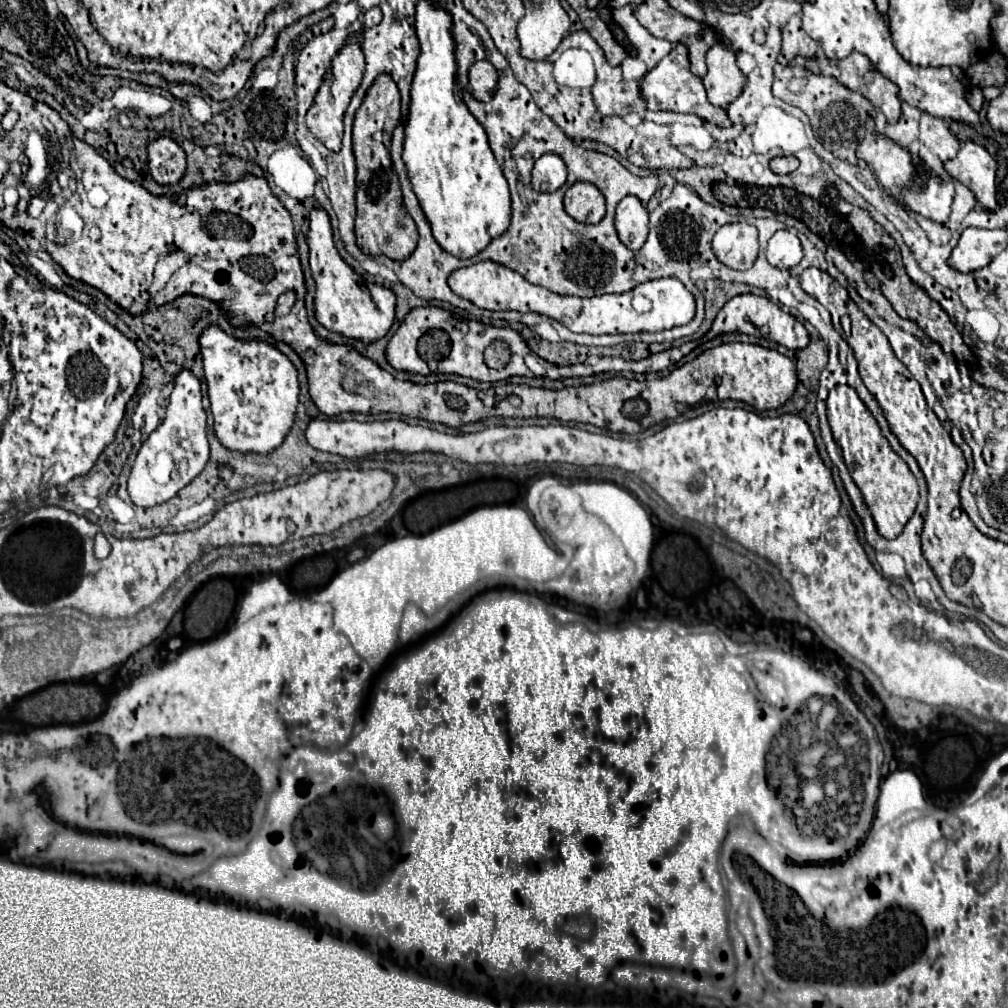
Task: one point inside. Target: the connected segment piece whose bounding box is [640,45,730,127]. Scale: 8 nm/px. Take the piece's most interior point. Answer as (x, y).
(669, 86)

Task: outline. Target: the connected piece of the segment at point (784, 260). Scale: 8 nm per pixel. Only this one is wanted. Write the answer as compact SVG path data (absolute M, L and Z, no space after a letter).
M776 231L766 247L766 259L778 269L792 269L804 257L800 239L790 231Z

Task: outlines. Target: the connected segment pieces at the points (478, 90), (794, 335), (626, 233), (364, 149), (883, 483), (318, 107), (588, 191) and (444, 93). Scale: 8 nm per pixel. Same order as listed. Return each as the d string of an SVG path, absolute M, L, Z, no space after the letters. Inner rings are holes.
M476 61L468 71L468 79L470 79L470 89L476 101L486 103L492 99L496 83L498 83L498 73L488 61Z
M738 295L738 297L732 297L720 309L720 313L718 313L718 317L716 317L710 333L706 335L706 339L718 337L718 335L728 333L728 331L738 331L738 333L746 333L746 335L754 335L754 337L766 335L766 339L776 341L778 345L784 345L788 349L804 349L810 343L810 335L808 335L806 327L796 317L792 317L786 311L782 311L770 299L756 297L756 295ZM764 327L766 327L766 333L764 333Z
M628 195L618 203L614 225L620 241L636 251L644 245L648 235L648 211L636 197Z
M378 75L368 89L362 107L354 119L354 157L356 157L356 241L366 255L384 255L394 261L404 261L412 255L418 243L418 229L412 217L402 207L398 175L390 159L392 129L400 123L400 91L390 75Z
M850 385L834 387L826 405L834 441L842 449L844 463L848 465L854 483L862 491L864 503L876 523L878 533L886 539L894 539L904 529L918 503L918 485L914 475L910 473L908 465L892 451L890 443L880 433L876 419Z
M352 37L340 53L334 57L330 71L324 77L322 87L318 89L318 95L314 99L314 105L306 113L306 125L312 131L316 139L320 139L330 151L338 151L342 147L342 121L344 121L344 111L348 109L348 101L352 99L352 93L360 87L364 75L364 55L358 45L358 39Z
M574 183L564 195L564 209L578 223L600 223L606 213L604 195L592 183Z
M428 1L416 5L420 57L410 89L410 115L404 131L404 163L436 243L454 257L470 259L510 225L510 191L496 163L484 127L472 117L456 87L450 15Z

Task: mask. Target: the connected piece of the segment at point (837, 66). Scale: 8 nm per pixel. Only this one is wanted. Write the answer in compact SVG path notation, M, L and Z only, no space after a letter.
M852 51L848 57L844 59L836 59L836 61L814 61L814 59L804 59L804 57L796 57L792 59L788 65L792 67L806 67L812 73L826 73L830 77L836 77L836 81L840 81L846 89L852 89L854 93L860 93L862 97L866 97L878 111L882 111L886 115L888 123L896 123L900 117L900 99L898 99L898 87L888 81L886 77L882 77L878 71L872 69L868 57L864 57L858 51Z

